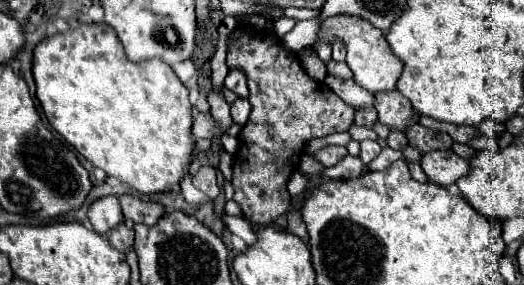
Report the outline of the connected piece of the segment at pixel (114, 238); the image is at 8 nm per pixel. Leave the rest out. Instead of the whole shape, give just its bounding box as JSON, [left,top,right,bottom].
[107,222,133,254]

